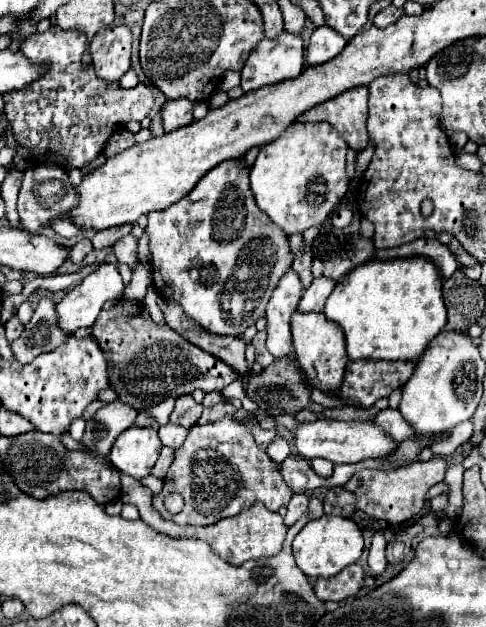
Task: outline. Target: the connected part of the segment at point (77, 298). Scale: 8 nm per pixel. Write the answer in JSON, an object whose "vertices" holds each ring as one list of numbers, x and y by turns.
{"vertices":[[104,264,100,266,96,272,92,272,90,276,86,276,72,292,68,292,60,302,58,302,58,326,68,332,74,334,78,328,90,328,98,314,102,312,102,306,106,302,116,302,124,292,124,284,120,278,120,272,114,264]]}

